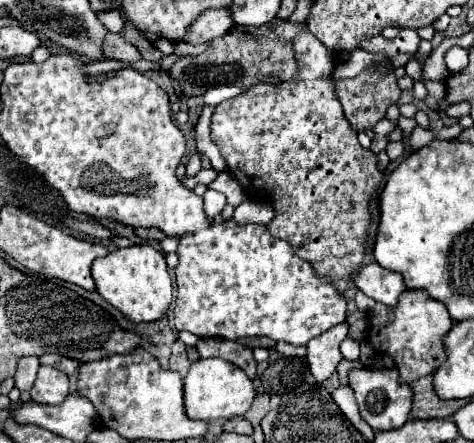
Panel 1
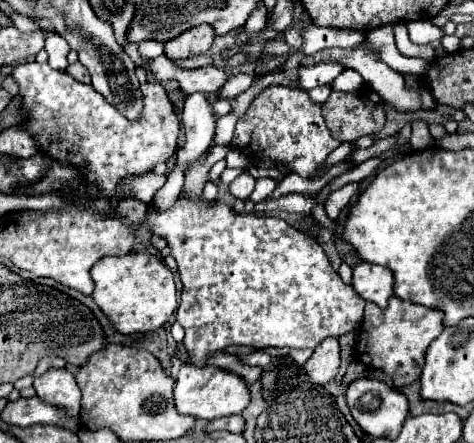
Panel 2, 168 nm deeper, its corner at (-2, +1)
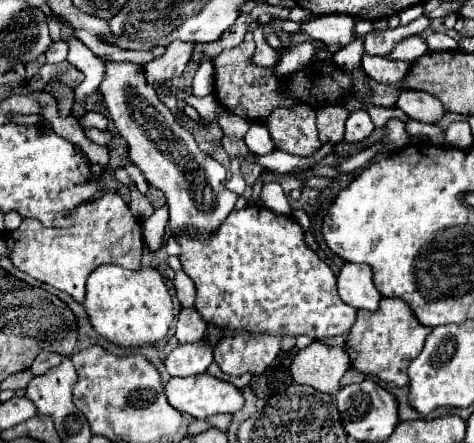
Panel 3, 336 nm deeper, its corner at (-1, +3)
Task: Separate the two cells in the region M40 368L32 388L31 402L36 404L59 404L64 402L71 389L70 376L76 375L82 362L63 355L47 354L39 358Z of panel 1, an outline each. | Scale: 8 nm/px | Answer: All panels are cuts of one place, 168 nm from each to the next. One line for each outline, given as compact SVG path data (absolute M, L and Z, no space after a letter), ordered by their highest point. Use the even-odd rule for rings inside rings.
M57 354L42 355L39 358L39 363L41 366L52 366L55 369L59 369L69 377L76 375L80 370L80 366L83 365L82 362Z
M40 366L32 388L29 389L31 402L36 404L59 404L69 395L69 376L52 366Z

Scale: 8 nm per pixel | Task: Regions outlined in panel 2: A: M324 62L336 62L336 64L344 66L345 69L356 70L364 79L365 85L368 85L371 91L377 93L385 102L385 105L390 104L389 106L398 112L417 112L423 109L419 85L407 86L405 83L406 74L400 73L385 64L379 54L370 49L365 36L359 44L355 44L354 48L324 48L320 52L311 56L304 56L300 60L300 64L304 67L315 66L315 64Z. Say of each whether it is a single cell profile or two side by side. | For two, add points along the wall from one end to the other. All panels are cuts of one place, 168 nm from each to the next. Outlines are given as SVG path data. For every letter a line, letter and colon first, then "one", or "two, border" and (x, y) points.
A: one

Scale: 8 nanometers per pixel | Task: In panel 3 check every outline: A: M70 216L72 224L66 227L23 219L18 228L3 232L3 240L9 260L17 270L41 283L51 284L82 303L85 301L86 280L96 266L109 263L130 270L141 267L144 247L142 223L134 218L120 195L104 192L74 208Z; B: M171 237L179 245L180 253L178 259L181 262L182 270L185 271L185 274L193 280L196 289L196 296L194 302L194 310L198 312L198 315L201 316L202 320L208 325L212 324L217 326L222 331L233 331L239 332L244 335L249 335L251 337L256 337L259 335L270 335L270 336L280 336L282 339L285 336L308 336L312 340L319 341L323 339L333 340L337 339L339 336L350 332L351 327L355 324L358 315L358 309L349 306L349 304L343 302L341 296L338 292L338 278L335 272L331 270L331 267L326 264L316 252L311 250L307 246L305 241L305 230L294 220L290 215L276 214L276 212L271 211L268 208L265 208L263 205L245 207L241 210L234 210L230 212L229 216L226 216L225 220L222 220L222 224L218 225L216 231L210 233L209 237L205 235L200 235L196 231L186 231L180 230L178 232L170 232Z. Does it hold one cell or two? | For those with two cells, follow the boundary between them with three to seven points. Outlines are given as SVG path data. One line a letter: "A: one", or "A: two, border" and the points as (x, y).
A: one
B: one

